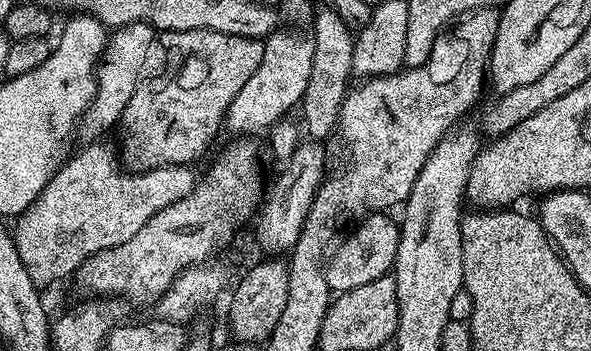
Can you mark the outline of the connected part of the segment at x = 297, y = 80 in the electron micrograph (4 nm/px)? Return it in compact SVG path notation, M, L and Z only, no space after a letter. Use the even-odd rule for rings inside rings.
M276 31L270 37L263 41L263 58L257 67L257 71L253 71L253 75L249 75L249 83L245 83L245 87L241 87L241 91L237 95L237 99L233 99L233 103L229 107L225 118L226 128L232 129L235 135L259 135L264 131L270 130L279 124L288 116L287 113L291 108L298 106L305 95L305 87L309 87L309 75L313 71L313 51L315 50L314 40L298 37L295 33L282 33Z

